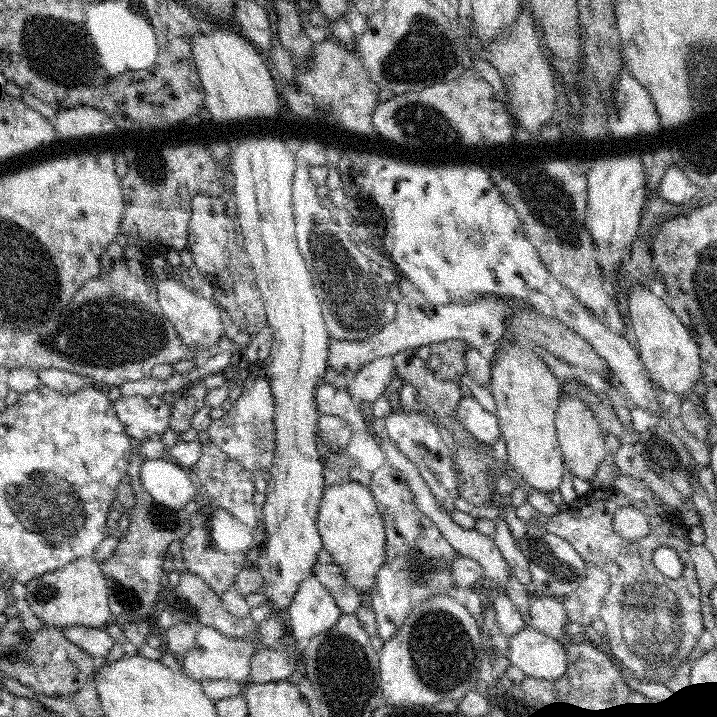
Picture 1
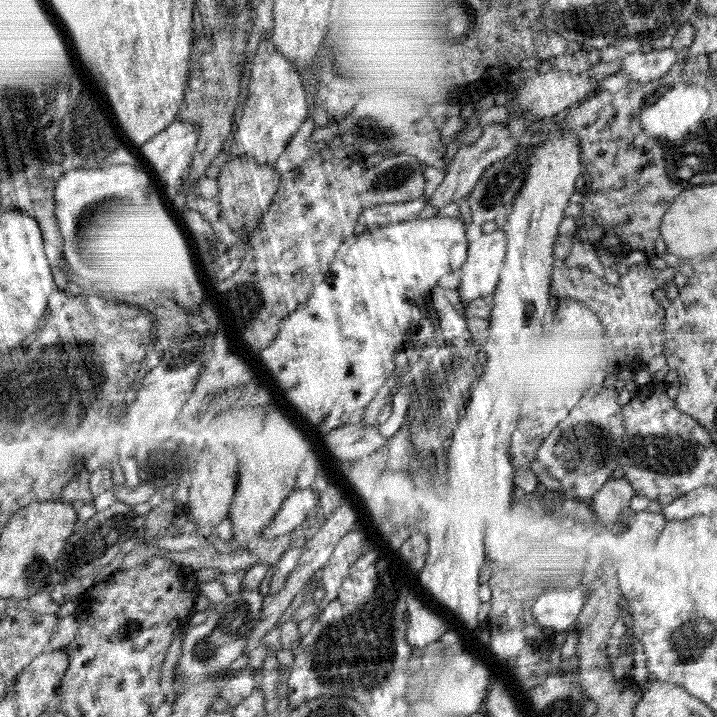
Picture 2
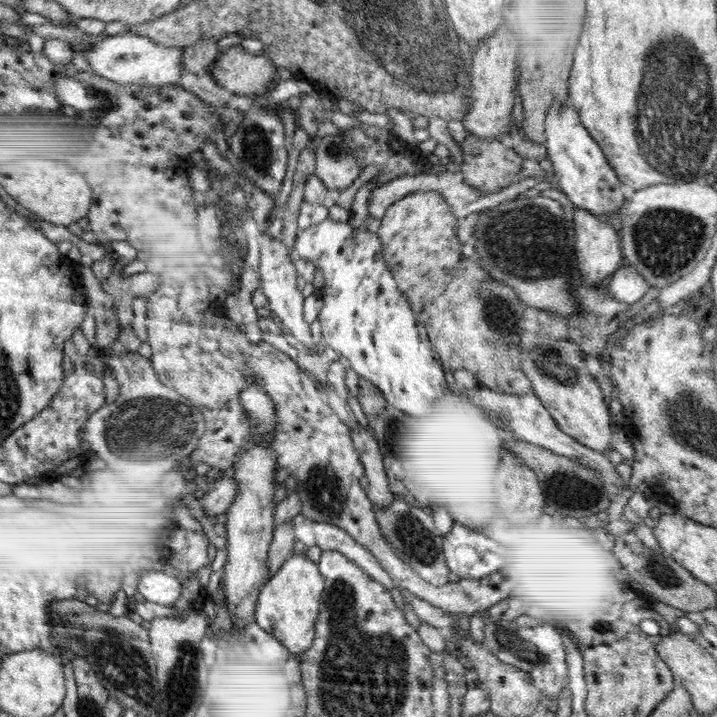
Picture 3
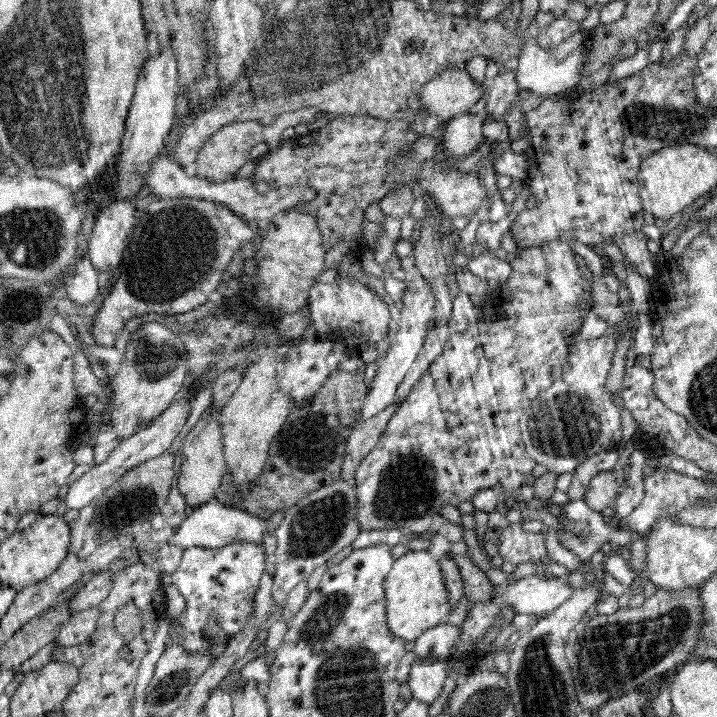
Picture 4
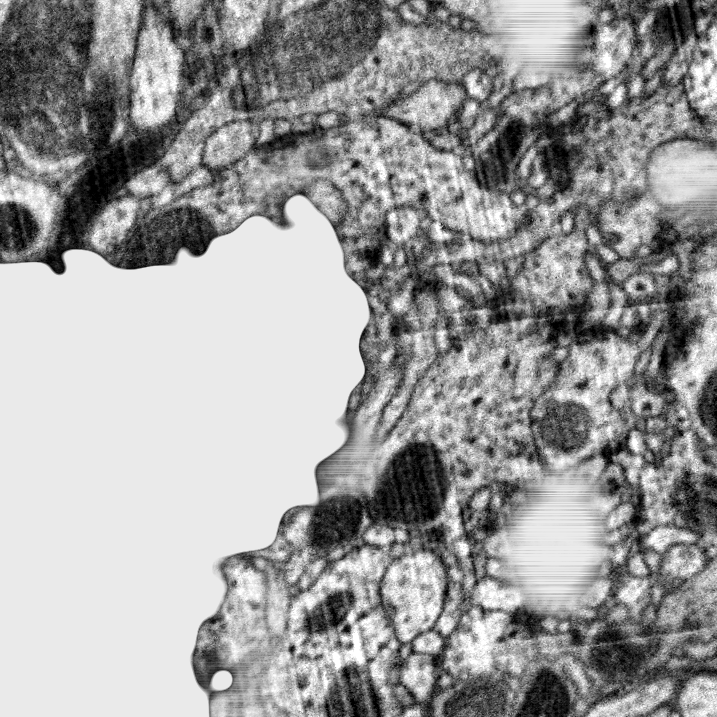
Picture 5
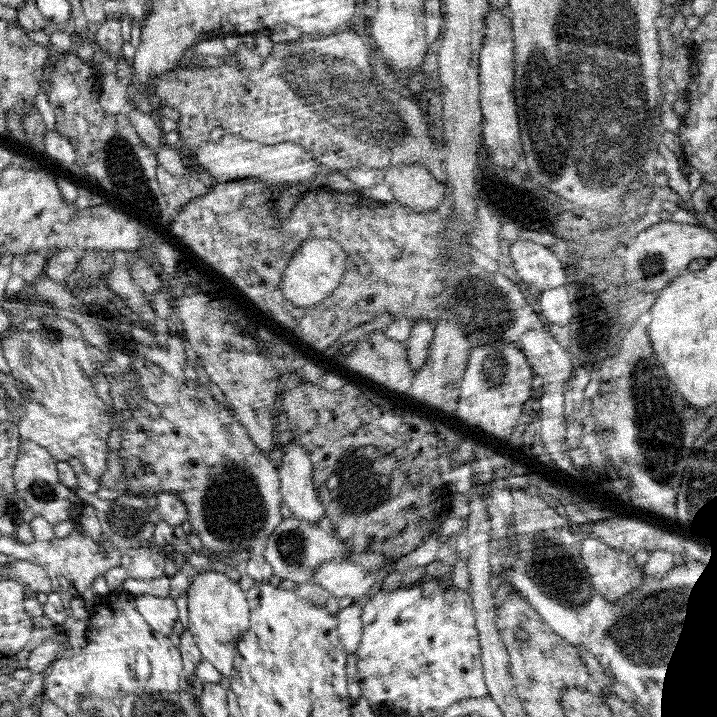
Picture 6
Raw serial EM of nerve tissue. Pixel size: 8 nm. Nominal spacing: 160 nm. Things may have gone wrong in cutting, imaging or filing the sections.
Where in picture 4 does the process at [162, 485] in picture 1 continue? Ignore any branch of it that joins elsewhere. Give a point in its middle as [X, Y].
[535, 596]

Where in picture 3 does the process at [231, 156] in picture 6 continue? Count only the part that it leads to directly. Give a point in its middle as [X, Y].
[238, 70]

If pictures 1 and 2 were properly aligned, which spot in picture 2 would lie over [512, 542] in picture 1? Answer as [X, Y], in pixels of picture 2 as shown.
[260, 620]

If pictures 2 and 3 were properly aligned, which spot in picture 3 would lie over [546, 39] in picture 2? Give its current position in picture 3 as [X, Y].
[225, 6]

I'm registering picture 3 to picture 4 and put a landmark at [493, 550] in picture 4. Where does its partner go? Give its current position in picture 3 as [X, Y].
[223, 550]

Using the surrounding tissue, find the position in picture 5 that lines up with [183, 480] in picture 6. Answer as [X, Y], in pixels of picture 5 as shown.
[474, 462]

